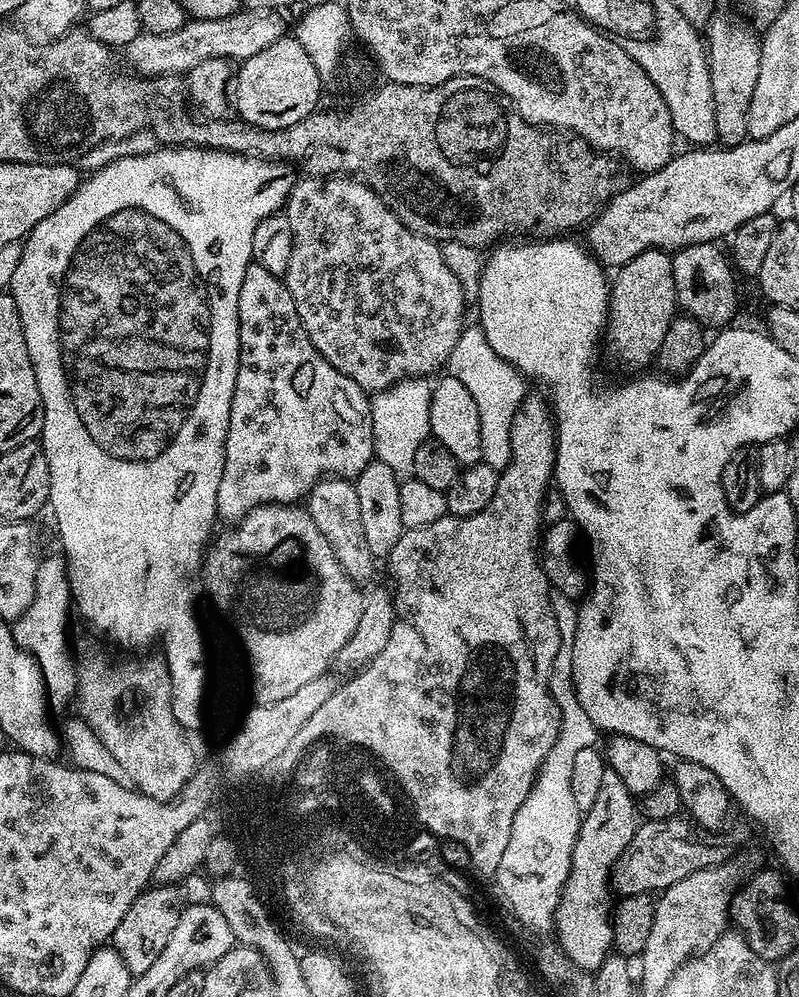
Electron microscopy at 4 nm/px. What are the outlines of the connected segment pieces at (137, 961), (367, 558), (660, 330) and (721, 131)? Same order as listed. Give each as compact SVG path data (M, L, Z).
M161 884L141 892L140 897L130 906L130 910L126 910L122 922L118 922L118 930L114 930L110 944L122 958L122 962L126 962L126 970L133 978L146 974L146 970L154 966L158 954L162 954L165 949L166 942L170 942L174 926L178 926L181 907L179 887Z
M343 478L320 480L308 491L306 511L314 526L322 530L326 542L330 542L330 550L334 550L334 558L338 558L338 566L342 566L344 573L356 585L364 586L372 576L374 557L370 554L370 546L366 546L366 534L362 531L362 509L358 506L355 483Z
M651 248L622 265L611 281L606 340L612 343L622 363L644 368L657 359L667 328L677 312L672 256L663 248Z
M717 12L706 29L708 35L708 71L711 74L711 92L714 102L717 141L723 147L742 144L749 137L748 118L755 83L761 70L759 37L730 14Z

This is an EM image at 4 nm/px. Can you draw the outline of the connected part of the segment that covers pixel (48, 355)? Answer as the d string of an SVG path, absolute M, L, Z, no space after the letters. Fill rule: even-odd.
M160 146L160 147L159 147L159 148L157 148L157 150L156 150L156 151L154 151L154 152L150 152L150 153L144 153L144 154L142 154L142 155L141 155L141 156L134 156L134 157L122 157L122 158L121 158L121 159L120 159L120 160L112 160L112 161L111 161L111 162L110 162L110 163L109 163L109 164L108 164L108 165L106 165L106 166L105 166L105 167L104 167L104 168L102 168L102 169L98 169L98 170L97 170L97 171L96 171L96 172L93 172L93 173L91 173L91 175L89 175L89 176L88 176L88 177L87 177L87 179L85 179L85 180L84 180L84 181L83 181L83 183L81 183L81 185L80 185L80 187L79 187L79 188L77 188L77 189L76 189L76 193L75 193L75 194L74 194L74 195L72 195L72 196L71 196L71 197L70 197L70 199L69 199L69 200L68 200L68 201L66 201L66 203L65 203L65 204L64 204L64 205L62 205L62 206L61 206L61 207L60 207L60 208L59 208L59 209L58 209L58 210L54 210L54 214L50 214L50 215L49 215L49 216L48 216L48 217L46 217L46 218L45 218L45 219L44 219L44 220L43 220L43 221L42 221L42 222L38 222L38 226L34 226L34 230L33 230L33 231L32 231L32 232L29 232L29 233L28 233L28 235L27 235L27 237L26 237L26 239L25 239L25 240L24 240L24 241L23 241L23 245L24 245L24 253L23 253L23 254L22 254L22 258L21 258L21 259L20 259L20 261L19 261L19 262L18 262L18 270L14 270L14 278L13 278L13 279L12 279L12 282L11 282L11 285L10 285L10 294L11 294L11 296L12 296L12 297L13 297L13 298L14 298L14 302L15 302L15 303L16 303L16 305L17 305L17 306L18 306L18 314L19 314L19 315L20 315L20 321L21 321L21 322L22 322L22 334L23 334L23 335L24 335L24 337L25 337L25 338L26 338L26 350L27 350L27 351L28 351L28 353L29 353L29 354L30 354L30 362L31 362L31 363L32 363L32 365L33 365L33 366L34 366L34 374L35 374L35 375L36 375L36 377L37 377L37 378L38 378L38 390L39 390L39 391L40 391L40 397L41 397L41 398L42 398L42 402L43 402L43 403L44 403L44 428L43 428L43 429L42 429L42 431L41 431L41 432L40 432L40 435L39 435L39 439L40 439L40 440L41 440L41 441L42 441L42 445L43 445L43 447L44 447L44 452L45 452L45 456L46 456L46 462L48 462L48 463L49 463L49 472L50 472L50 486L49 486L49 498L48 498L48 504L49 504L49 505L50 505L50 511L51 511L51 510L52 510L52 512L53 512L53 514L54 514L54 515L56 515L56 528L57 528L57 530L58 530L58 531L60 531L60 544L61 544L61 546L62 546L62 547L64 547L64 552L63 552L63 551L62 551L62 556L63 556L63 559L64 559L64 560L65 560L65 561L66 561L66 563L67 563L67 566L68 566L68 580L69 580L69 581L70 581L70 582L71 582L71 586L72 586L72 596L73 596L73 599L74 599L74 608L75 608L75 611L76 611L76 612L77 612L77 613L78 613L78 612L79 612L79 611L80 611L80 616L81 616L81 618L82 618L82 619L84 619L84 620L85 620L85 622L86 622L86 623L88 623L88 624L89 624L89 626L90 626L90 627L92 627L92 628L93 628L93 630L94 630L94 631L96 631L96 632L105 632L105 634L106 634L106 635L108 635L108 636L112 636L112 640L113 640L113 642L114 642L114 643L116 643L116 644L121 644L121 646L122 646L122 647L124 647L124 648L140 648L140 647L142 647L142 646L143 646L143 644L148 644L148 643L150 643L150 642L151 642L151 640L160 640L160 639L162 639L162 638L163 638L163 636L168 636L168 635L170 635L170 634L171 634L171 632L180 632L180 634L186 634L186 633L187 633L187 632L188 632L188 631L190 631L190 629L192 629L192 612L187 612L187 610L186 610L186 602L187 602L187 601L188 601L188 585L189 585L189 584L191 584L191 583L192 583L192 582L193 582L193 580L195 580L195 578L196 578L196 577L199 577L199 576L200 576L200 575L201 575L201 572L202 572L202 565L203 565L203 562L204 562L204 557L205 557L205 555L206 555L206 549L207 549L207 548L208 548L208 547L209 547L209 544L210 544L210 541L211 541L211 540L212 540L212 539L213 539L213 536L214 536L214 531L213 531L213 532L212 532L212 527L214 527L214 526L215 526L215 524L218 524L218 513L217 513L217 510L216 510L216 507L217 507L217 506L218 506L218 482L222 482L222 466L223 466L223 465L224 465L224 443L225 443L225 442L226 442L226 430L227 430L227 429L228 429L228 427L229 427L229 426L230 426L230 402L231 402L231 401L232 401L232 399L233 399L233 398L234 398L234 390L235 390L235 389L236 389L236 375L237 375L237 374L238 374L238 358L239 358L239 357L240 357L240 327L239 327L239 326L238 326L238 290L242 290L242 282L243 282L243 281L244 281L244 279L245 279L245 278L246 278L246 270L247 270L247 269L248 269L248 265L249 265L249 264L251 264L251 263L253 263L253 258L252 258L252 243L253 243L253 242L254 242L254 229L255 229L255 228L256 228L256 227L258 227L258 224L259 224L259 222L260 222L260 220L261 220L261 219L262 219L262 218L266 218L266 217L267 217L267 216L270 216L270 215L273 215L273 214L276 214L276 213L279 213L279 212L280 212L280 211L281 211L281 209L283 209L283 208L284 208L284 207L285 207L285 204L286 204L286 201L287 201L287 198L288 198L288 196L289 196L289 195L290 195L290 194L291 194L291 192L292 192L292 185L293 185L293 183L294 183L294 175L293 175L293 176L292 176L292 172L291 172L291 170L292 170L292 171L293 171L293 169L292 169L292 168L291 168L291 167L289 167L289 165L288 165L288 164L287 164L287 163L284 163L284 162L281 162L281 161L278 161L278 160L262 160L262 159L260 159L260 157L259 157L259 156L239 156L239 155L238 155L238 153L236 153L236 152L219 152L219 151L218 151L218 150L214 150L214 149L213 149L213 148L194 148L194 147L191 147L191 146Z

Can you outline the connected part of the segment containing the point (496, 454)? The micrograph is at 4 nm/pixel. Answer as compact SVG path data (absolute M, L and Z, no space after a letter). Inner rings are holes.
M468 326L461 332L446 368L451 376L462 382L462 386L466 386L466 390L470 390L470 394L474 394L474 402L478 402L478 414L482 422L483 463L502 470L512 461L510 430L512 419L526 395L525 377L513 364L494 352L494 346L490 346L479 326Z

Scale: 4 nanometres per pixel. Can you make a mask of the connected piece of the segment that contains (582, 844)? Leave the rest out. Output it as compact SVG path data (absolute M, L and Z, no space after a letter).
M605 770L602 774L602 786L594 798L594 806L583 813L580 833L574 842L572 869L556 907L556 943L574 966L591 974L602 966L613 951L614 899L612 900L613 893L610 891L610 877L616 859L628 849L636 833L634 823L632 824L632 803L634 797L626 790L622 778L618 778L618 774L611 770Z

